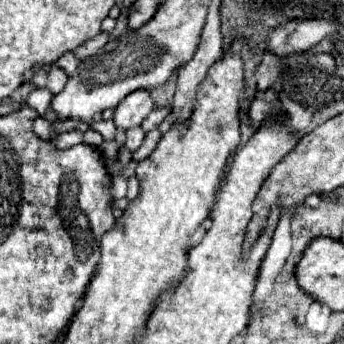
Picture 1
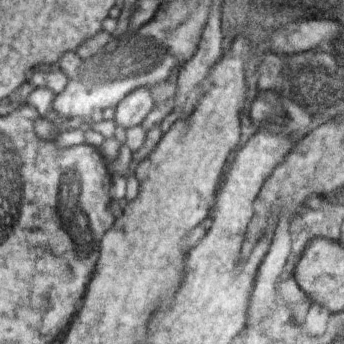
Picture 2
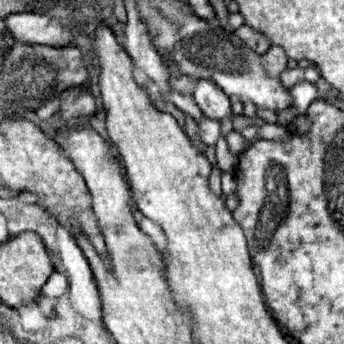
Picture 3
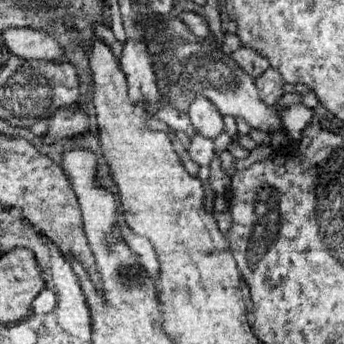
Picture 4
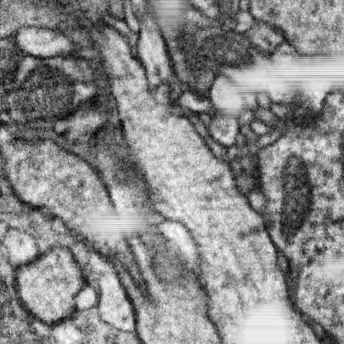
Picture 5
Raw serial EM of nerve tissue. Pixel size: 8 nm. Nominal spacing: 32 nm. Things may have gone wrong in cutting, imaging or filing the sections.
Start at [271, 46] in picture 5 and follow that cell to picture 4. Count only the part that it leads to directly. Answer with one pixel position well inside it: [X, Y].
[249, 60]

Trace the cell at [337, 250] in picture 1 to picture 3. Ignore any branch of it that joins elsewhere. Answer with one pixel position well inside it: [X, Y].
[16, 269]

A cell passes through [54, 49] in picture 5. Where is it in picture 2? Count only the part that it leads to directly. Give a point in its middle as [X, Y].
[306, 34]

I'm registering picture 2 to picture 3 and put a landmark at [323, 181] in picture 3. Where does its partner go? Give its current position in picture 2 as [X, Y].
[23, 185]

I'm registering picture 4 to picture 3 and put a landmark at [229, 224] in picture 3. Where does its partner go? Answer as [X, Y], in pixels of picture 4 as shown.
[220, 245]

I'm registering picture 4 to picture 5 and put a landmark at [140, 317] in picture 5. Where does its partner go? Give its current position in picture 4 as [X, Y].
[97, 327]

